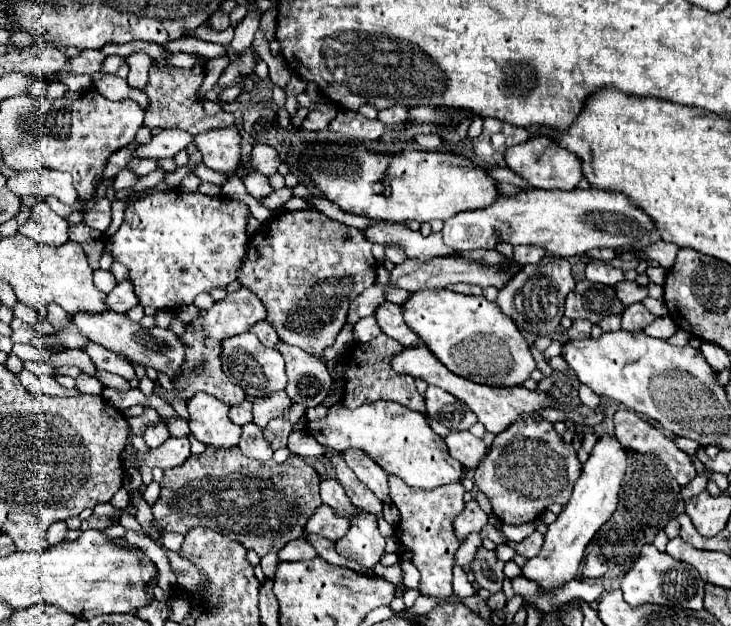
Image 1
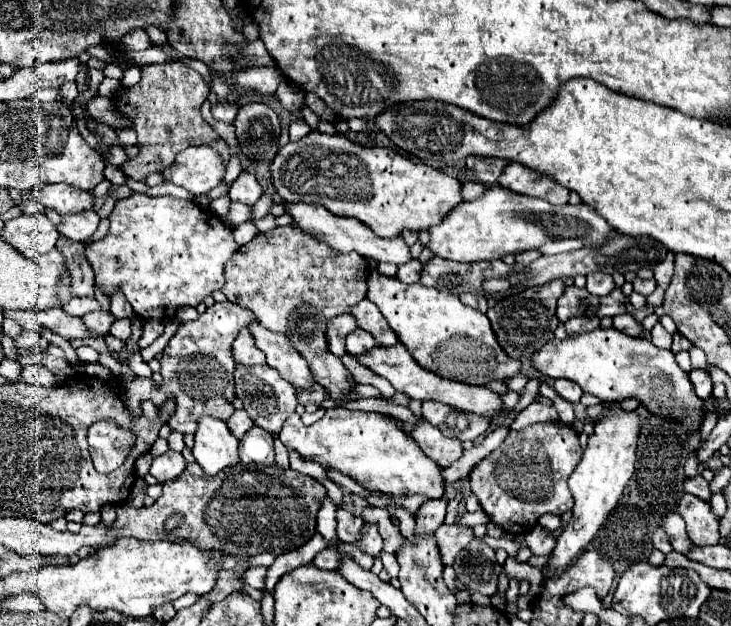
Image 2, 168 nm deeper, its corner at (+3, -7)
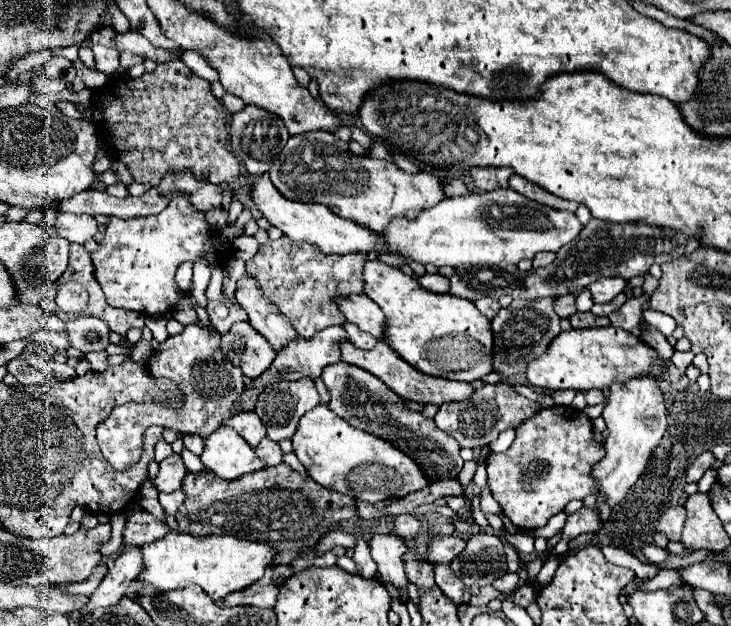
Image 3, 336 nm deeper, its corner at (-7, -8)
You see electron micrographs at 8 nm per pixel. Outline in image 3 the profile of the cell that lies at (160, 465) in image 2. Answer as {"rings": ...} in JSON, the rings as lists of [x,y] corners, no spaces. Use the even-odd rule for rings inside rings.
{"rings":[[[172,454],[160,462],[160,470],[154,476],[152,484],[156,486],[158,492],[174,492],[182,486],[184,476],[186,476],[186,468],[182,458],[178,454]]]}

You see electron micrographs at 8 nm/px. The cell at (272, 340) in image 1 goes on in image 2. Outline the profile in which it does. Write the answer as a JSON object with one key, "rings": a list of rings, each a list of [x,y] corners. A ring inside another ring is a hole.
{"rings":[[[242,329],[234,341],[234,359],[240,365],[262,365],[262,351],[254,345],[254,335],[248,329]]]}

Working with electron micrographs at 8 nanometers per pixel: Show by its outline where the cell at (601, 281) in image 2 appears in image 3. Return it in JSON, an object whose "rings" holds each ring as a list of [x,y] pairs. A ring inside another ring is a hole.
{"rings":[[[600,278],[592,286],[588,286],[588,290],[592,292],[594,302],[610,302],[624,290],[624,286],[624,278]]]}

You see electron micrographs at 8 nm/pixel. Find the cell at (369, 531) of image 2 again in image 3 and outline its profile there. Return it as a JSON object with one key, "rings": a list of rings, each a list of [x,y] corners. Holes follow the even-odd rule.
{"rings":[[[400,514],[396,518],[396,522],[394,522],[394,532],[398,536],[402,536],[402,538],[412,538],[412,536],[416,536],[420,532],[420,526],[422,524],[420,524],[420,520],[416,516],[412,516],[412,514]]]}

